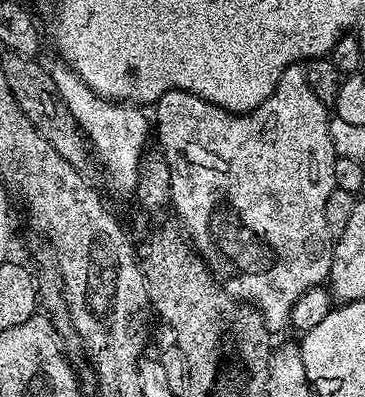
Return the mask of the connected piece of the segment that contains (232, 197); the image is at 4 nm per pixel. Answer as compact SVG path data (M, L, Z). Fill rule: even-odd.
M296 64L290 66L289 68L285 68L285 72L281 76L281 80L273 92L273 96L269 96L269 100L265 100L257 107L256 110L251 110L248 114L234 114L225 108L221 108L217 104L209 104L209 100L201 100L201 96L193 96L184 90L170 90L169 92L165 92L165 96L161 96L153 103L153 110L155 110L155 118L153 114L154 125L155 122L159 125L159 142L157 142L157 144L162 150L163 155L169 160L169 172L171 173L171 206L173 207L173 210L176 210L176 212L179 213L179 218L183 221L184 228L187 229L188 236L186 235L186 237L189 239L190 245L194 247L201 257L203 257L204 262L211 267L212 271L214 271L220 279L228 280L227 278L235 278L239 274L240 288L243 290L251 290L252 296L255 297L255 299L253 299L254 305L263 314L263 319L265 320L268 330L278 332L278 330L283 330L285 328L288 329L291 321L291 309L293 308L293 304L297 304L297 300L306 290L311 290L314 286L323 286L324 283L330 279L331 252L333 249L333 239L331 233L329 232L329 224L325 224L325 204L329 200L329 192L333 192L337 189L335 184L335 160L337 155L335 149L333 148L333 140L329 140L329 124L331 123L331 118L329 117L328 103L317 100L317 96L313 92L313 88L309 88L306 65Z

